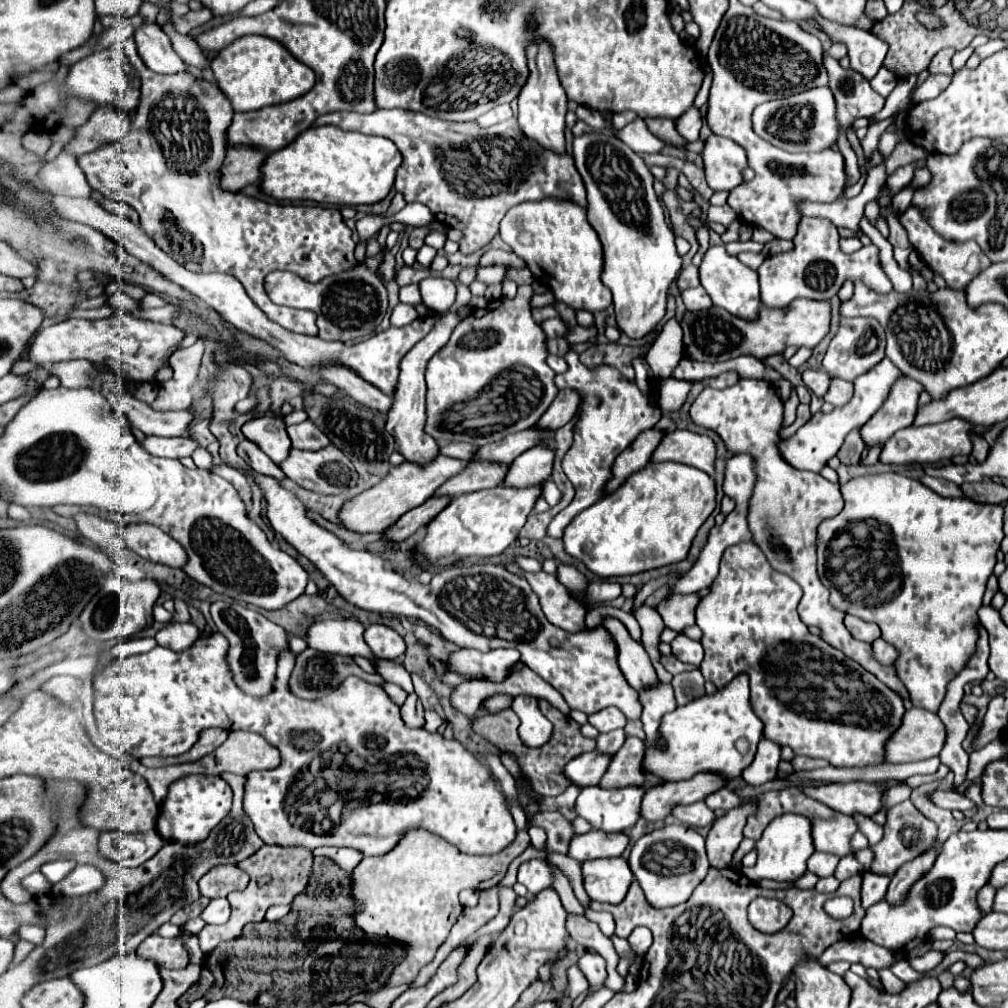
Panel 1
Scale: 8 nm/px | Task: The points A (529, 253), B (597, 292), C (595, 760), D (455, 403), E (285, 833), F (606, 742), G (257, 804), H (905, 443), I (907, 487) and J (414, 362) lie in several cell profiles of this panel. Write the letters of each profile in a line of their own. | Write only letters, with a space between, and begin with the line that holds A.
A B
C
D
E G
F
H
I
J

